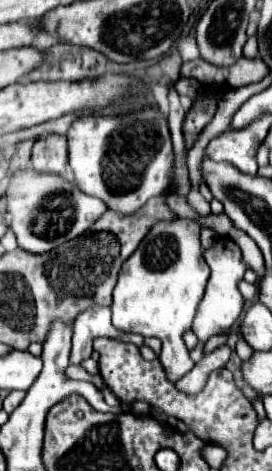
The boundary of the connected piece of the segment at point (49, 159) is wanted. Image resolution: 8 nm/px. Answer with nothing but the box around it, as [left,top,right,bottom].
[32,134,68,174]

